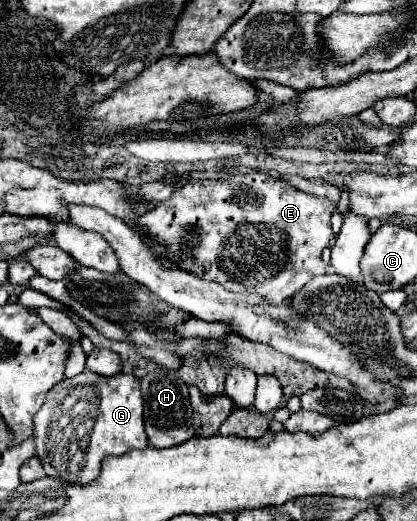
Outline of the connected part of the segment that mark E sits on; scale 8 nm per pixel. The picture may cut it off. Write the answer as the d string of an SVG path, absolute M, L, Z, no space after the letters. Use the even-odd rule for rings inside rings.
M244 173L228 179L188 181L186 187L178 189L170 199L158 203L154 211L142 215L140 225L160 243L166 243L170 255L180 257L180 269L216 281L234 293L266 295L274 305L280 305L294 297L314 275L326 273L322 251L334 237L330 225L332 209L332 201L302 193L266 173Z

